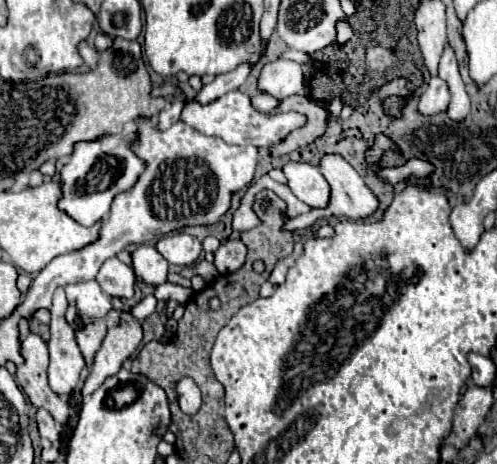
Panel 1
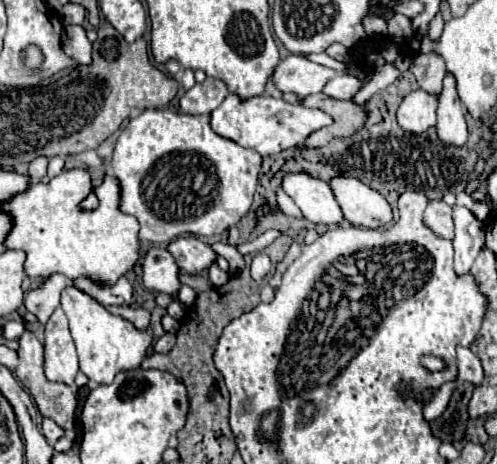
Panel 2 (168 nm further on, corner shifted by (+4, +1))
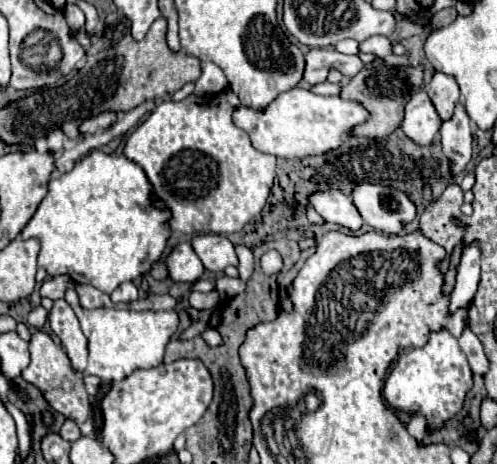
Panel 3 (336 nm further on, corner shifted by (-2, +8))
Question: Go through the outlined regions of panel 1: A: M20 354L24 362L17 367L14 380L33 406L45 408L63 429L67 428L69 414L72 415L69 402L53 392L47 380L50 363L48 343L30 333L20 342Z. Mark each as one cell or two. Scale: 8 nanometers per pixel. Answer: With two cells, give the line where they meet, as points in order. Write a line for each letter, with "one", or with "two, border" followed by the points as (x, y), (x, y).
A: one

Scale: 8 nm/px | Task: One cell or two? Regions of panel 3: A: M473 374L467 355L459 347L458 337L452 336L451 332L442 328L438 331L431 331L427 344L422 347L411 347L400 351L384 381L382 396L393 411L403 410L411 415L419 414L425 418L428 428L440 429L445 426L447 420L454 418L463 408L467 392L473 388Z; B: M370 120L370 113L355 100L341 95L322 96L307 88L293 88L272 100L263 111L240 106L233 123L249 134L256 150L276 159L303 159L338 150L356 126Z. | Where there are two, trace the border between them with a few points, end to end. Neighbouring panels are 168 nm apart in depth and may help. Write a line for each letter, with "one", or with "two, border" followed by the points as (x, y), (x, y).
A: one
B: one

